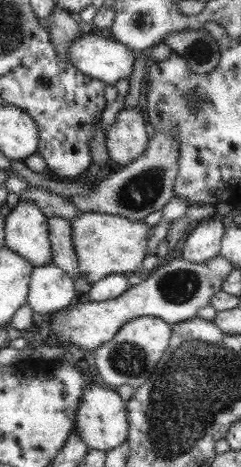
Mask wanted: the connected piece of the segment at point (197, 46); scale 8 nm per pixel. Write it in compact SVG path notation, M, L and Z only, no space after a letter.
M205 28L178 31L163 43L183 56L194 74L210 74L221 63L219 42Z

